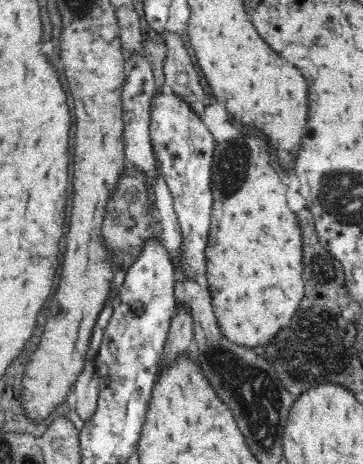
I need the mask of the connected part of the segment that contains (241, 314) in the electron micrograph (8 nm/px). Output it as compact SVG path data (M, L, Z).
M240 135L237 138L227 139L226 141L215 143L213 149L213 161L211 163L212 171L212 213L210 237L205 248L205 255L207 260L207 279L209 279L208 290L213 295L213 307L215 307L216 316L222 329L223 335L228 337L233 343L241 346L255 347L255 345L263 345L267 341L271 341L277 331L281 331L285 325L289 325L291 317L295 315L295 311L299 309L299 303L303 299L303 243L301 243L301 228L299 221L295 217L295 213L287 207L287 186L281 183L281 177L277 173L277 169L273 166L273 156L271 150L265 147L265 143L257 137L257 135Z

